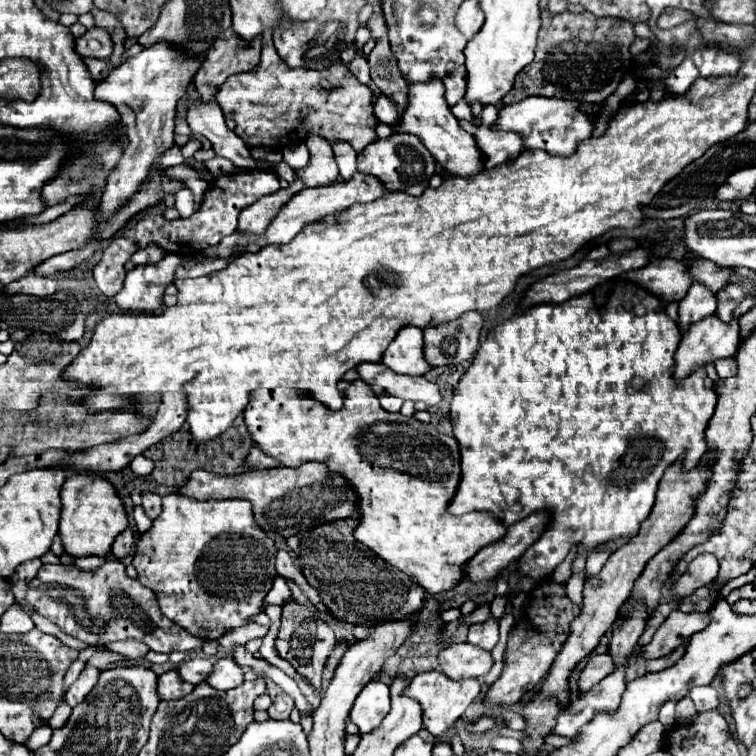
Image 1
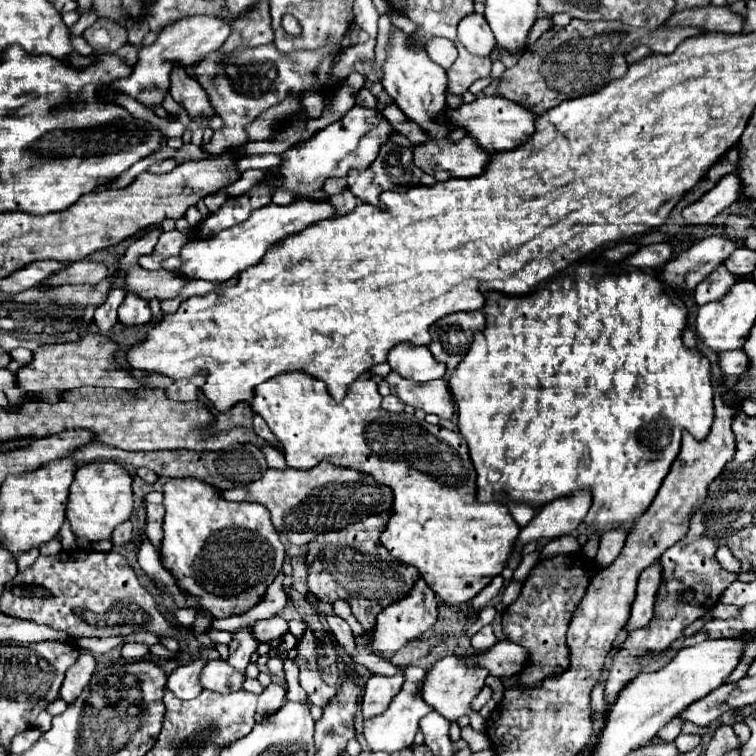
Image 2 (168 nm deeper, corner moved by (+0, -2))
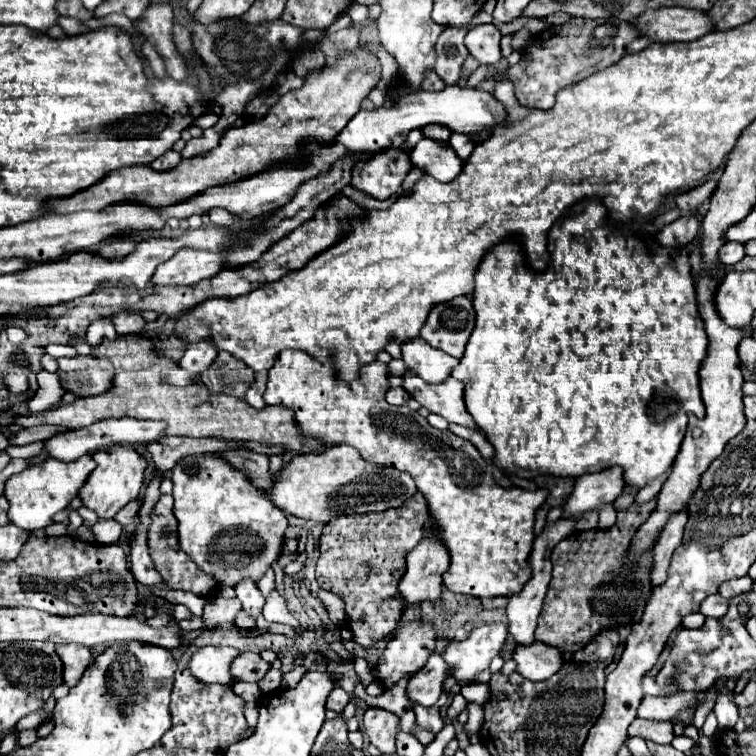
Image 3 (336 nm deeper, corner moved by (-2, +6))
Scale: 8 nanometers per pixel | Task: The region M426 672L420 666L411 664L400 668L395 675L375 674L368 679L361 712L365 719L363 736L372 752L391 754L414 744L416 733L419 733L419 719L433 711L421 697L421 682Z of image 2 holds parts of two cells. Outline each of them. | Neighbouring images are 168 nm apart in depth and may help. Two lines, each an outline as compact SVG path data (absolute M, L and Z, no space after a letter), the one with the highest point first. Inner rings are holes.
M412 664L402 667L402 670L405 676L402 690L392 699L388 709L384 713L364 720L363 736L366 737L372 752L391 754L414 744L416 733L419 733L419 719L433 711L421 697L421 682L424 681L427 670Z
M402 668L391 676L372 675L366 684L361 703L361 712L364 719L370 719L375 715L379 715L379 713L384 713L390 706L392 699L402 690L404 680L405 676Z

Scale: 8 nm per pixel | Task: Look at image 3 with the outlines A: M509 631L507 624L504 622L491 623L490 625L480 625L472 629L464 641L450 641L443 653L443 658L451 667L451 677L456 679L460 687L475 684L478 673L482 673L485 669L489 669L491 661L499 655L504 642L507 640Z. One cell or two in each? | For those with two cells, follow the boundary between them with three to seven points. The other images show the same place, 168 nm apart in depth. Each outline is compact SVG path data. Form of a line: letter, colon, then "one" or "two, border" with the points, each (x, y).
A: one

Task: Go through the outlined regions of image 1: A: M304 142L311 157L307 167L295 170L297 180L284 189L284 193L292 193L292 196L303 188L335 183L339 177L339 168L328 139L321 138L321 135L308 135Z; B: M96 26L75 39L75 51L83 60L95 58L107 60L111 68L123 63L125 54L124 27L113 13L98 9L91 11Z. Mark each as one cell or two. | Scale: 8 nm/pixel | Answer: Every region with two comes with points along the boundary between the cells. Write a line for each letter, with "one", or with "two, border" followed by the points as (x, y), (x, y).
A: one
B: two, border (96, 26), (104, 28), (110, 35), (112, 49), (107, 60)

